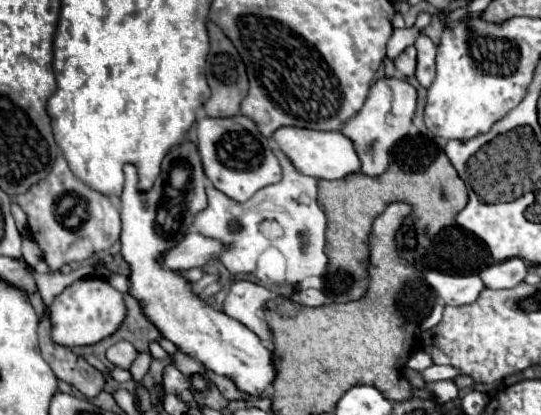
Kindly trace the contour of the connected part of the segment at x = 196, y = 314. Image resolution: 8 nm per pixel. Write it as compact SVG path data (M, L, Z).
M186 141L182 145L182 151L176 149L164 159L162 175L158 177L156 185L148 193L140 193L136 189L138 177L136 177L134 165L124 167L126 183L124 183L124 191L120 197L120 217L122 217L120 241L122 241L122 257L128 261L130 269L132 269L130 295L142 303L146 317L180 351L184 351L186 355L200 361L206 369L210 369L218 375L232 377L240 391L250 393L250 395L260 395L266 389L266 385L270 385L274 381L274 375L276 375L276 369L272 365L272 351L266 349L260 343L260 339L248 327L244 327L240 321L202 303L198 299L198 295L192 293L192 285L184 279L184 275L180 275L172 269L164 269L160 265L158 257L160 257L160 253L170 249L170 245L164 237L160 237L156 233L156 211L164 203L164 187L168 185L168 171L174 161L184 161L192 167L190 191L186 193L186 209L188 209L188 215L194 217L206 205L206 191L204 189L208 185L208 179L202 171L198 149L192 141Z

